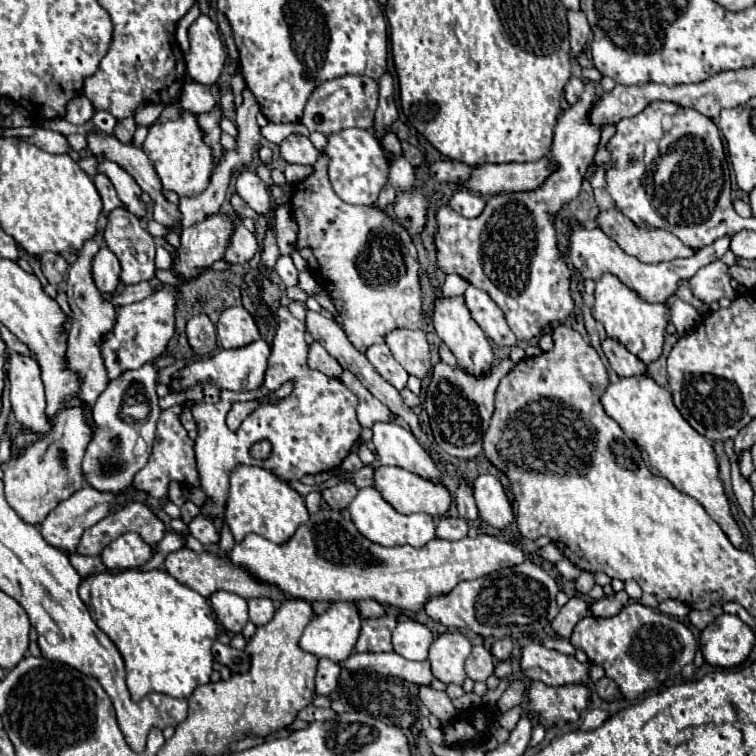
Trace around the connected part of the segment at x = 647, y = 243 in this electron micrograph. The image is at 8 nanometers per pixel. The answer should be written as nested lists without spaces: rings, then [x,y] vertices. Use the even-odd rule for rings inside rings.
[[[617,207],[601,211],[601,215],[597,217],[599,227],[613,239],[619,243],[619,247],[625,253],[631,253],[633,257],[637,257],[643,263],[659,263],[659,261],[671,261],[677,257],[693,257],[695,249],[683,245],[679,241],[679,237],[675,237],[673,233],[667,233],[665,229],[647,229],[647,227],[637,227],[631,219],[627,219],[623,213],[619,213]]]

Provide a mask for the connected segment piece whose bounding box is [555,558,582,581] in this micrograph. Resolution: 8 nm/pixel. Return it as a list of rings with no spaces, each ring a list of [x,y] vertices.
[[[567,558],[559,561],[556,565],[557,570],[567,580],[575,581],[581,574],[581,570],[573,565]]]

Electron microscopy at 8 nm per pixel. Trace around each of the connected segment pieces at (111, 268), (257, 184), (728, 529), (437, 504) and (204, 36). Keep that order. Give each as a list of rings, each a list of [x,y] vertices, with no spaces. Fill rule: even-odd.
[[[103,245],[93,259],[93,279],[97,289],[103,293],[113,293],[119,285],[119,273],[119,259],[111,253],[111,249],[107,249],[107,245]]]
[[[241,171],[235,181],[237,195],[257,213],[257,215],[271,215],[271,193],[269,187],[251,171]]]
[[[649,375],[619,377],[611,381],[601,395],[601,405],[605,413],[619,423],[623,433],[631,437],[653,475],[661,475],[673,483],[681,493],[697,499],[705,511],[721,525],[729,541],[739,547],[743,543],[741,531],[729,513],[729,501],[725,497],[721,479],[717,477],[717,457],[713,443],[699,435],[677,411],[667,387],[657,385]]]
[[[379,467],[375,471],[375,481],[373,485],[381,491],[383,499],[387,503],[391,503],[399,513],[403,515],[411,515],[411,513],[427,513],[431,517],[443,517],[449,507],[451,507],[451,493],[443,483],[433,483],[427,481],[407,469],[399,469],[399,467]]]
[[[199,15],[189,27],[189,43],[191,51],[185,55],[187,73],[197,83],[211,87],[219,79],[227,59],[219,27],[207,15]]]

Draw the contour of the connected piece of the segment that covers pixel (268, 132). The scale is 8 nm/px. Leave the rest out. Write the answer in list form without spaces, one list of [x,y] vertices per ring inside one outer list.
[[[269,122],[265,127],[261,128],[261,134],[268,141],[279,145],[281,141],[287,138],[289,135],[299,133],[309,137],[309,130],[301,123],[285,123],[275,124]]]

